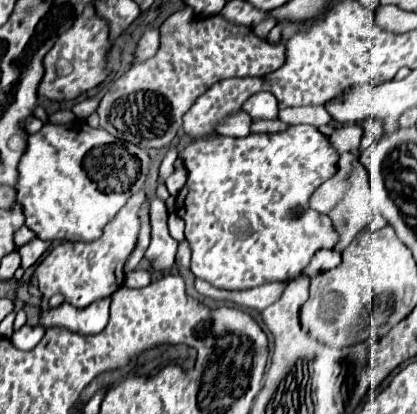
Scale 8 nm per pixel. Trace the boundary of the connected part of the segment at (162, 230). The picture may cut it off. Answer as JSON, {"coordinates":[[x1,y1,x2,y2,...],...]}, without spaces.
{"coordinates":[[161,199,151,203,151,245,145,257,151,261,151,269,161,273,175,267,177,241,169,235,167,227,167,207]]}

